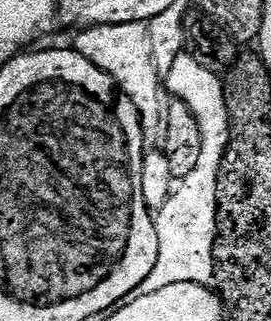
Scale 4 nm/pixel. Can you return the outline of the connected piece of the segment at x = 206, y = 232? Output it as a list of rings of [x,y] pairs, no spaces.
[[[184,51],[173,61],[165,79],[165,89],[191,109],[203,137],[203,150],[199,153],[198,164],[178,182],[163,209],[156,214],[154,223],[159,239],[159,255],[155,267],[131,291],[126,302],[137,301],[139,297],[159,292],[169,285],[191,283],[205,286],[205,279],[211,271],[209,245],[213,239],[213,179],[221,171],[222,157],[229,143],[224,82],[212,68],[203,66],[194,54]]]

